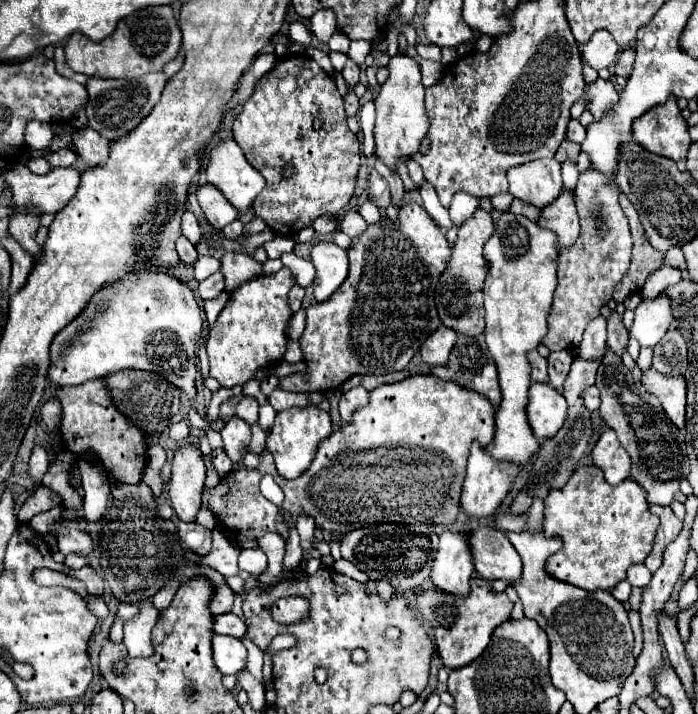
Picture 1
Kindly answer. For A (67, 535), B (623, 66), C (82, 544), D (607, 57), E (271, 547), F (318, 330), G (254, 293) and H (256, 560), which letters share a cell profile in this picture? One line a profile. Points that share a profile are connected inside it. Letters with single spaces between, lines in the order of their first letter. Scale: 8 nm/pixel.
A C
B
D
E
F
G
H

